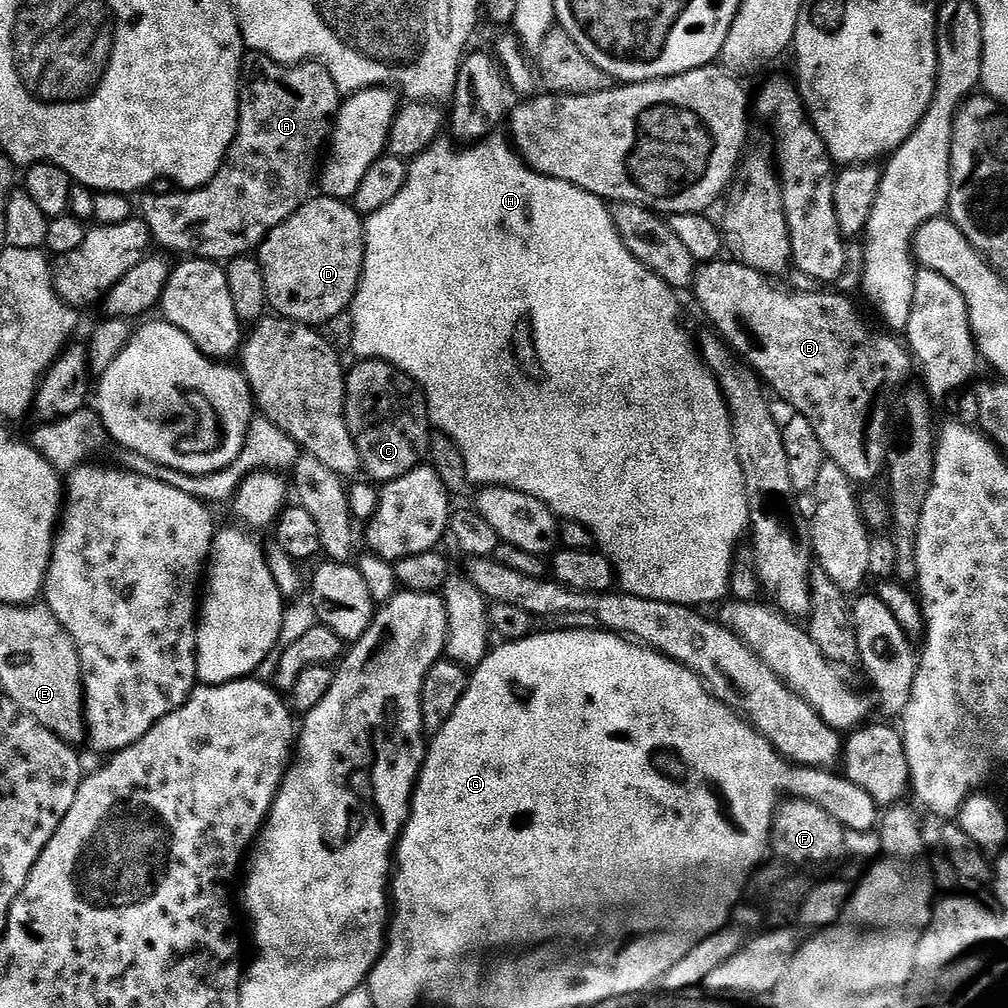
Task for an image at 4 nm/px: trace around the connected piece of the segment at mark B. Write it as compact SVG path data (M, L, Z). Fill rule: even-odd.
M712 262L707 265L708 268L699 273L694 281L694 293L696 292L696 300L704 307L704 312L708 315L708 320L713 329L718 333L721 340L736 353L737 357L743 363L747 364L761 381L773 393L777 392L786 403L792 407L793 413L810 418L810 422L814 426L814 431L818 434L818 442L822 442L824 454L827 459L832 460L838 466L842 466L842 470L846 470L846 474L857 485L863 486L871 480L881 479L882 473L885 471L888 462L888 453L890 451L890 432L888 436L888 420L890 424L890 413L894 408L894 397L909 383L908 375L911 374L912 368L914 372L914 357L905 341L900 340L899 335L893 334L891 331L883 330L879 332L876 328L871 328L864 321L862 313L856 309L855 299L849 298L847 295L841 294L835 290L820 290L824 292L791 292L788 288L779 288L777 281L771 276L763 276L758 270L754 270L745 264L735 262Z

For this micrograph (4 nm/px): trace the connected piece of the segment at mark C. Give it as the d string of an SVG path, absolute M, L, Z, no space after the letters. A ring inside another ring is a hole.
M360 360L353 368L349 367L344 382L344 423L360 455L360 466L369 481L387 482L397 480L402 474L421 467L428 455L430 443L430 421L428 403L424 394L416 387L416 381L402 370L384 360Z

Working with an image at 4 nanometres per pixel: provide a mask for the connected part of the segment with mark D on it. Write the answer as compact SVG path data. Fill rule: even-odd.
M323 194L317 197L317 200L305 199L299 210L290 214L286 222L273 226L258 246L260 270L264 275L264 289L268 299L267 307L271 311L273 308L277 317L309 326L321 326L327 320L332 320L343 312L345 315L351 309L356 287L360 284L362 267L364 220L360 213L351 203Z

